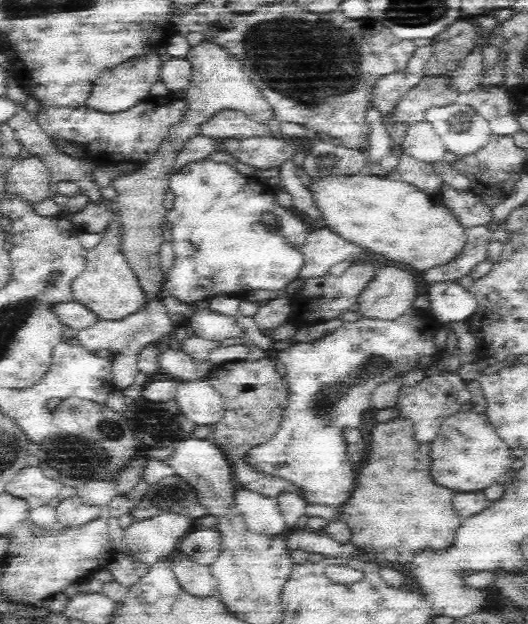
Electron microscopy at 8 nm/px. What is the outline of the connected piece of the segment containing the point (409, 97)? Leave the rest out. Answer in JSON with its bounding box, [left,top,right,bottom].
[379,75,457,131]

